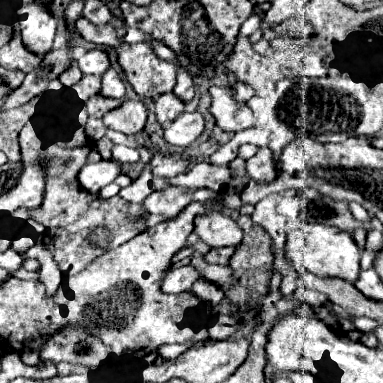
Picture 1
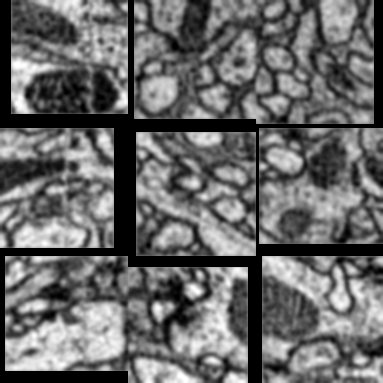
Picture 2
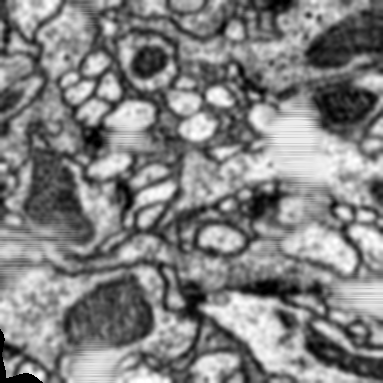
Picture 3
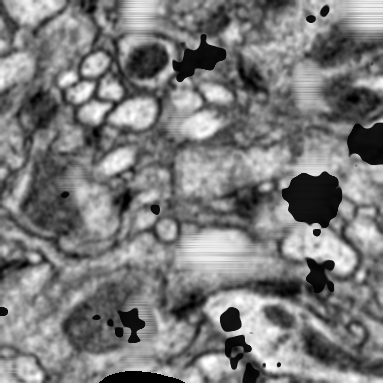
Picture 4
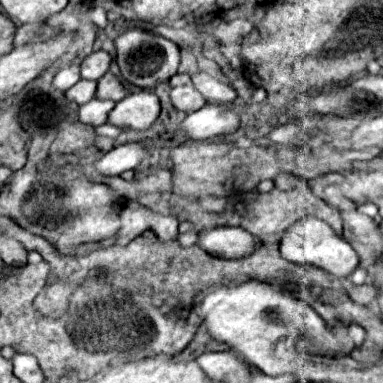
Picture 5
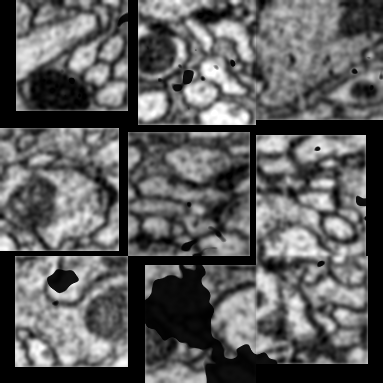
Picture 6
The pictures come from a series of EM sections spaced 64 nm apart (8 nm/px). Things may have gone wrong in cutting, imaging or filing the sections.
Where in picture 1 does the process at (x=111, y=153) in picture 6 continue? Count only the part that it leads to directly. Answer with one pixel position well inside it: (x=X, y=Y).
(x=92, y=178)

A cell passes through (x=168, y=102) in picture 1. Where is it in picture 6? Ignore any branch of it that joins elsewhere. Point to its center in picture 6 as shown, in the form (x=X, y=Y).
(x=198, y=95)

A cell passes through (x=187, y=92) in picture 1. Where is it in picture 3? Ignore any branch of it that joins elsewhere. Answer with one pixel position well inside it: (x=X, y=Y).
(x=185, y=82)

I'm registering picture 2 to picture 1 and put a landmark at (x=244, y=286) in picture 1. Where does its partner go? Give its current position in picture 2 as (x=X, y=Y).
(x=130, y=297)

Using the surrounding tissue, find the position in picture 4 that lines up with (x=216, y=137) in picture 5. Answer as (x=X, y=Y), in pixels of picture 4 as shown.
(x=216, y=137)

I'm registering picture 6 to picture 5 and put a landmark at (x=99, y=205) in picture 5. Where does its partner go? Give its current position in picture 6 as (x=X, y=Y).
(x=90, y=200)

